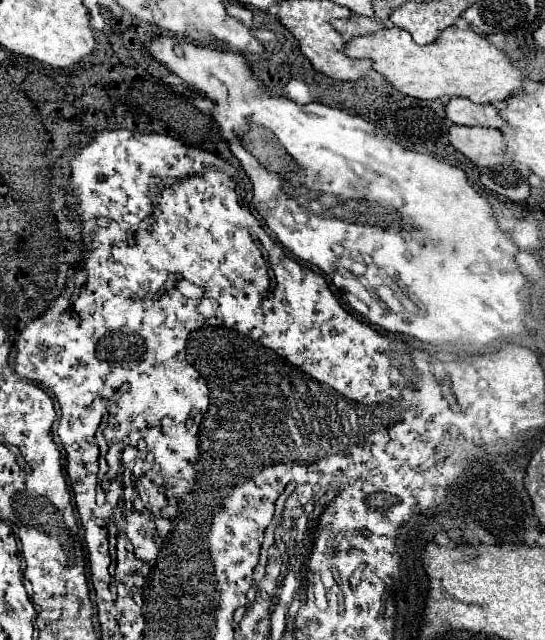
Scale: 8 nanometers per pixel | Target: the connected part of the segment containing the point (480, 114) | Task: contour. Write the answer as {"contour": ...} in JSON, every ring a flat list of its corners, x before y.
{"contour":[[452,97,446,105,446,117,456,125,480,125,500,129,504,125,498,109,494,105,476,105,464,97]]}

